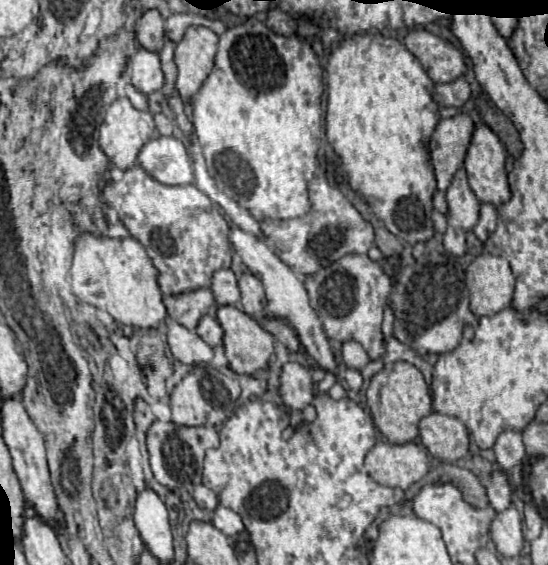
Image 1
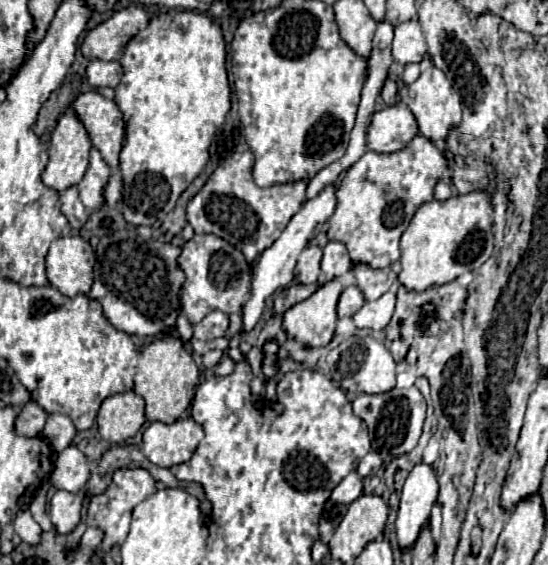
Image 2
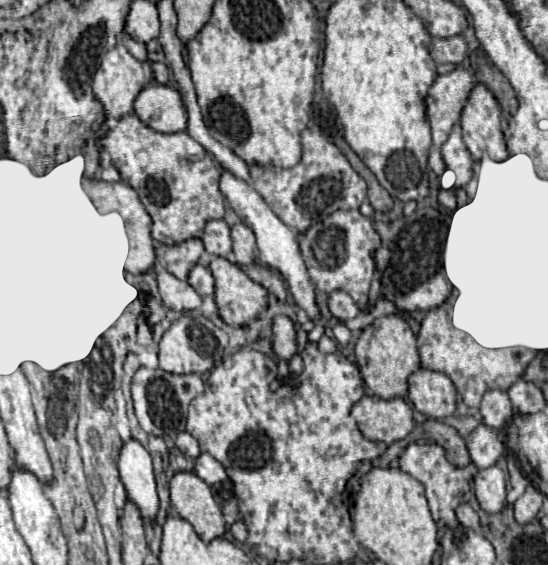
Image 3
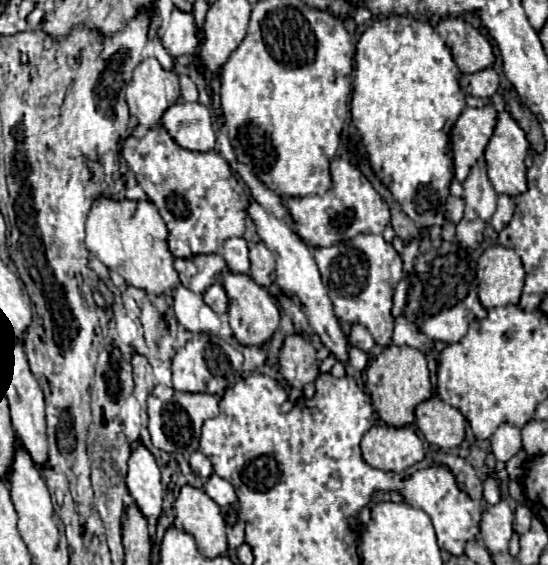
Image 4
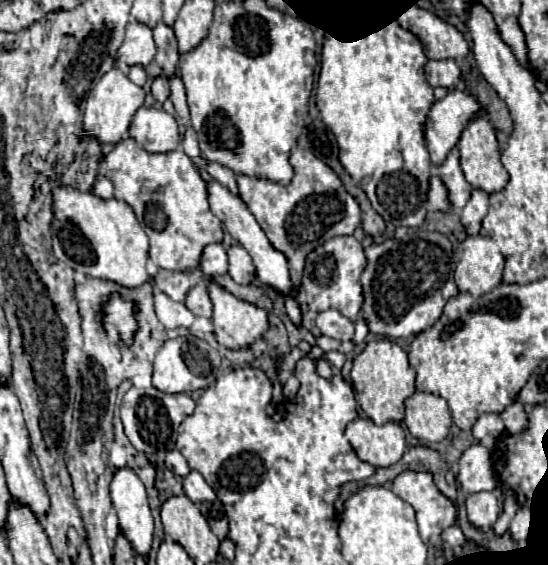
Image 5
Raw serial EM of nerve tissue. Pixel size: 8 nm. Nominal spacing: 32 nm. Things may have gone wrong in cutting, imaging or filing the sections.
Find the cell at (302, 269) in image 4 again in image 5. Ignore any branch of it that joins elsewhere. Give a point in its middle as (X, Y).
(272, 268)

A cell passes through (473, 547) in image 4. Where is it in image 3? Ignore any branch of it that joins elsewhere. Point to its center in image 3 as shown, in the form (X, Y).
(466, 514)

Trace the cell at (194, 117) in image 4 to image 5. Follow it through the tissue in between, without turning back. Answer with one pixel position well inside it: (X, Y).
(154, 128)

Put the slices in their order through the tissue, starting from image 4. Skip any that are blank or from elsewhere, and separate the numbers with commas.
4, 1, 3, 2, 5

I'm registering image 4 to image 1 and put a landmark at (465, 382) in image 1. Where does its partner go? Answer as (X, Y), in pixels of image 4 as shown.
(468, 372)

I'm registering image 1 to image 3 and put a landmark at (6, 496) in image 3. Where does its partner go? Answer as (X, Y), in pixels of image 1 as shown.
(23, 553)

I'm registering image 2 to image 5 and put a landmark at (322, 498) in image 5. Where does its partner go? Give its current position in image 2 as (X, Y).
(225, 498)

